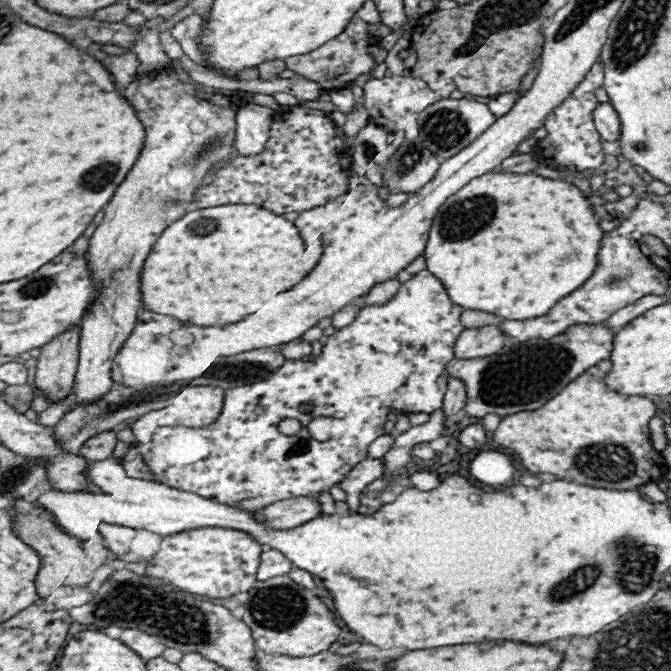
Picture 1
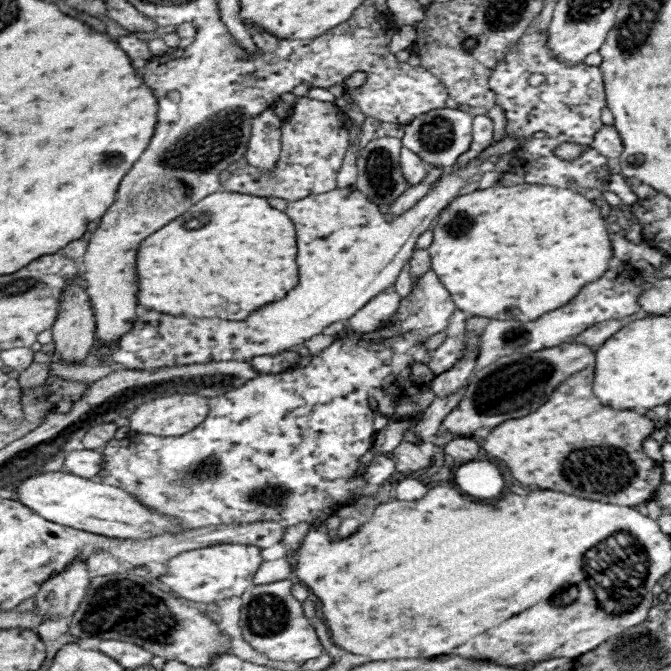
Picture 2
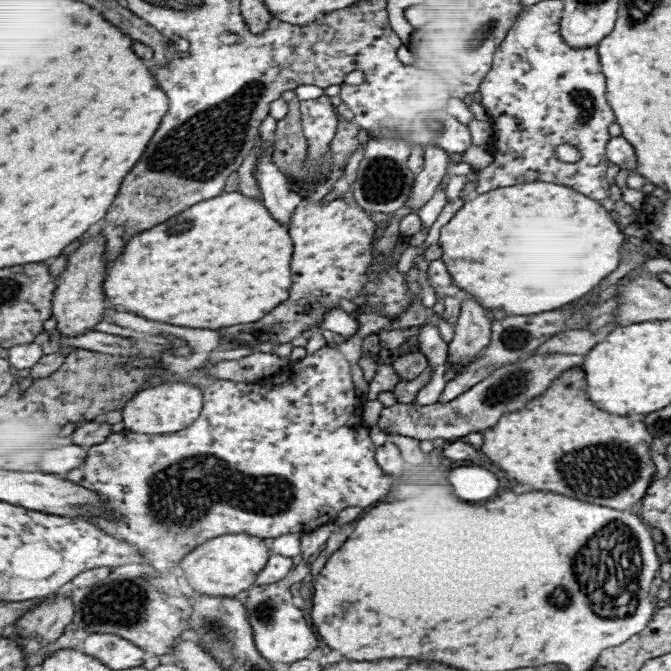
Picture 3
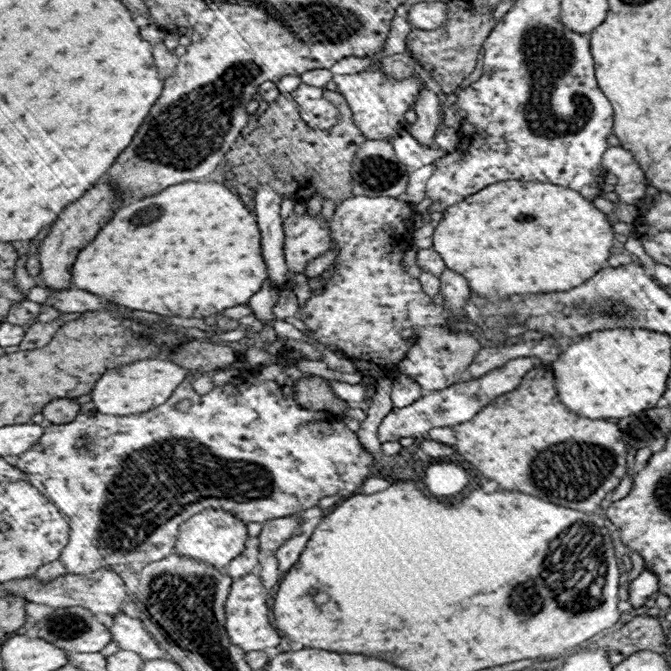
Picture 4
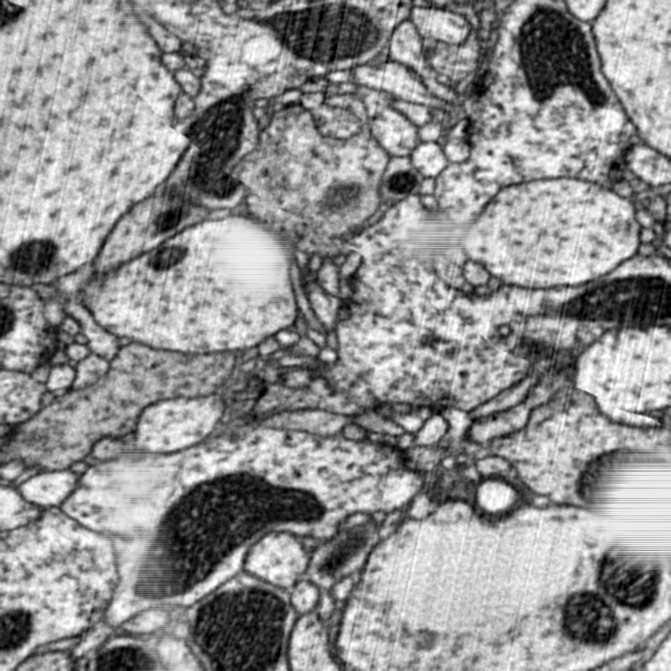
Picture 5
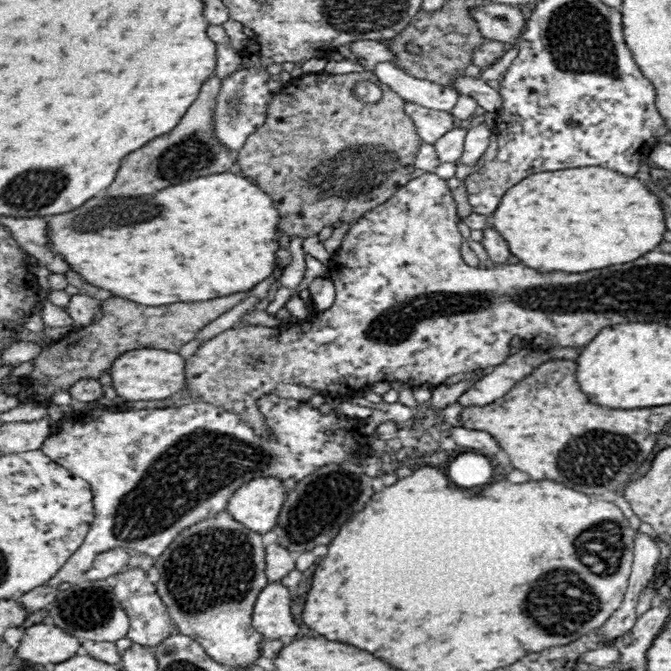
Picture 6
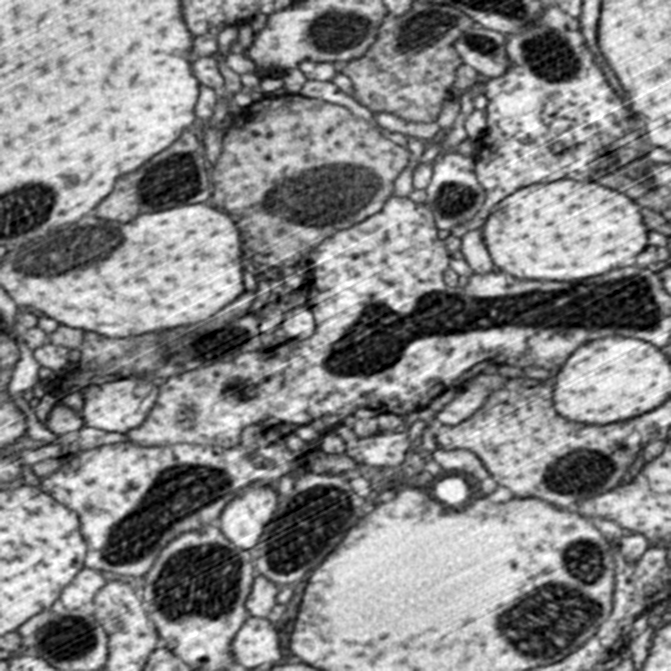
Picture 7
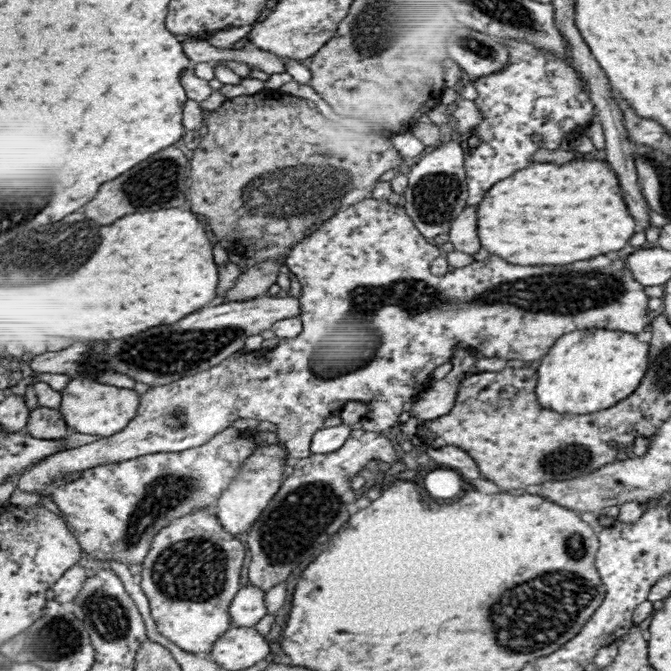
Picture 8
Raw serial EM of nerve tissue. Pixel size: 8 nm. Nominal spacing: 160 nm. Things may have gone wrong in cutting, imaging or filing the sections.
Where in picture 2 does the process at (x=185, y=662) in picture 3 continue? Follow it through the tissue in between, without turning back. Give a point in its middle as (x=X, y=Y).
(x=229, y=666)

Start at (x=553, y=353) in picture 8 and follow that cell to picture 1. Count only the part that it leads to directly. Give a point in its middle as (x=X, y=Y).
(x=660, y=351)

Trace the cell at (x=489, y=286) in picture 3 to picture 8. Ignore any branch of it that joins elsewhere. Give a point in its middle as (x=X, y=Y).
(x=544, y=215)

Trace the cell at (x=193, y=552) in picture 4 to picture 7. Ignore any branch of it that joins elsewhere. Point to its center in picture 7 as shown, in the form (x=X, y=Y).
(x=246, y=519)

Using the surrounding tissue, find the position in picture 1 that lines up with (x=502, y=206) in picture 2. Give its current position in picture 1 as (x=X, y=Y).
(x=509, y=197)

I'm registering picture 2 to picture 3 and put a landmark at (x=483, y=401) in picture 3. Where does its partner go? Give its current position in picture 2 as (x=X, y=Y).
(x=483, y=401)

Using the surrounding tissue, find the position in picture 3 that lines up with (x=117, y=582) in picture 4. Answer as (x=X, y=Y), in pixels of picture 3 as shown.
(x=145, y=599)

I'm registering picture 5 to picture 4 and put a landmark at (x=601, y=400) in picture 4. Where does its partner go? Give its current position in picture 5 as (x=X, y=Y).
(x=630, y=393)

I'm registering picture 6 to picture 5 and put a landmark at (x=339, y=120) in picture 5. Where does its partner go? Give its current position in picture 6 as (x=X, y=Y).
(x=364, y=95)

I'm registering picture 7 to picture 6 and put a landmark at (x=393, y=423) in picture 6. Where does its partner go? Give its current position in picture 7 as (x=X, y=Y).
(x=379, y=444)

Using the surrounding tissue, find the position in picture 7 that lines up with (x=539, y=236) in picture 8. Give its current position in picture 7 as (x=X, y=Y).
(x=555, y=249)

